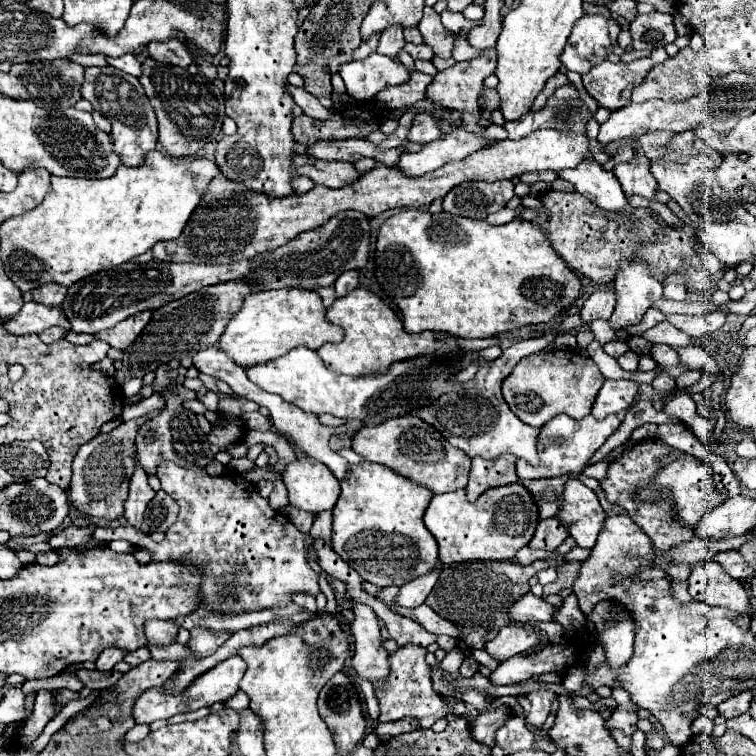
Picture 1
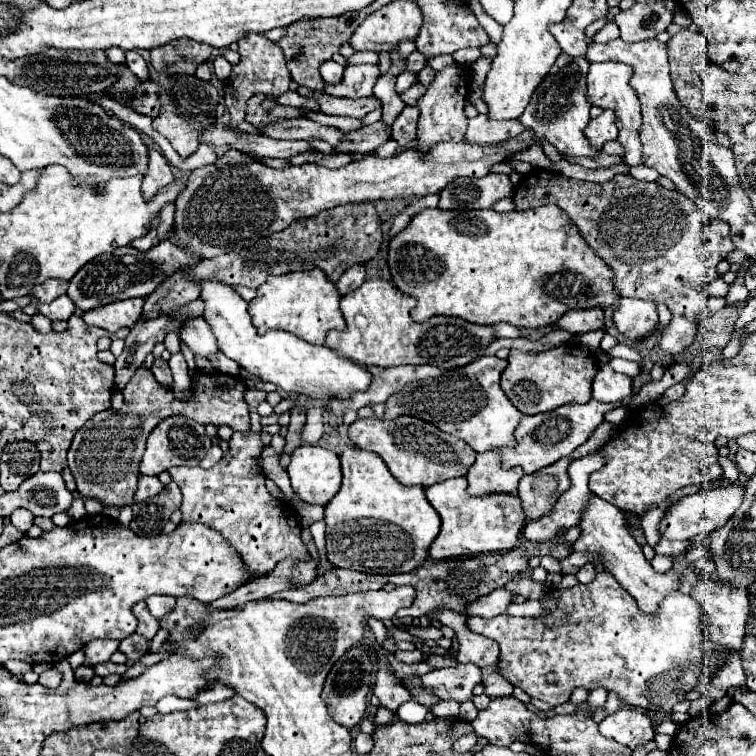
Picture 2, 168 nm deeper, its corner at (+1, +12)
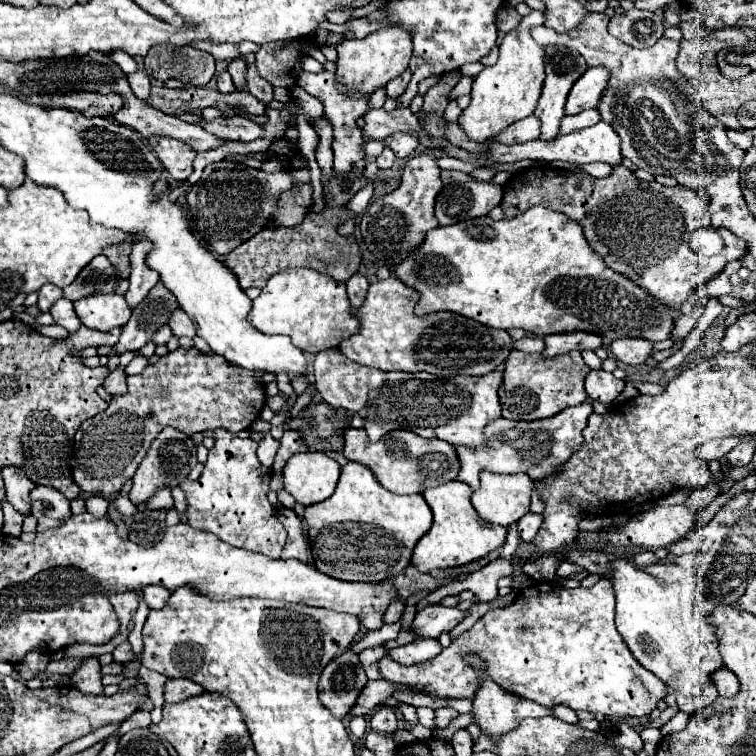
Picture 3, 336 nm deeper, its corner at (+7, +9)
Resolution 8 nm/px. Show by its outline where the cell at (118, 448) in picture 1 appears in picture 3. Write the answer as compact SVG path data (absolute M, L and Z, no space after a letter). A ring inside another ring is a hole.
M180 347L178 351L168 353L160 357L156 363L148 365L140 375L128 375L126 377L128 393L112 397L106 411L84 421L80 429L76 431L74 435L76 453L74 453L74 467L72 467L74 483L82 487L84 493L90 493L90 495L102 495L102 497L120 495L124 483L132 479L136 467L146 455L150 443L166 425L176 427L178 431L184 431L186 435L194 435L198 431L218 429L218 427L230 431L232 435L240 433L242 429L248 429L258 419L266 401L260 375L262 373L230 365L220 355L202 355L196 347L192 349Z

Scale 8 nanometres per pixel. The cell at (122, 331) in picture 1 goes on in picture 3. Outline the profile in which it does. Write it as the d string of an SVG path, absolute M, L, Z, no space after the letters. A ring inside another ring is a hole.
M92 295L74 303L76 315L88 329L110 331L128 323L132 309L122 295Z

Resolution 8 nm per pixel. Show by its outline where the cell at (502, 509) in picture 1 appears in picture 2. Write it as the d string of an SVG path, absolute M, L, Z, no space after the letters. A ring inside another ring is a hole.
M450 478L426 488L428 502L436 508L442 518L442 528L436 540L430 544L428 556L434 560L468 556L468 554L484 554L484 552L504 552L516 546L518 536L522 532L522 506L518 496L498 494L498 496L482 496L474 498L466 492L466 478Z

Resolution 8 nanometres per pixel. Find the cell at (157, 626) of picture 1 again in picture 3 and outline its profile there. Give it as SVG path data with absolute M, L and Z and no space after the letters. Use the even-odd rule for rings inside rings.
M148 585L148 587L144 587L142 595L144 595L144 601L150 609L160 609L168 601L170 591L164 587L158 587L158 585Z

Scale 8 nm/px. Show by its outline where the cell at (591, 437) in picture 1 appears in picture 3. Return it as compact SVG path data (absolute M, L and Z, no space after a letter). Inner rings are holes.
M582 403L576 407L568 407L560 411L560 415L554 415L552 419L538 419L538 421L508 421L508 419L496 419L488 423L484 429L484 435L488 439L486 447L468 449L468 447L456 447L460 457L460 473L458 481L464 481L472 489L478 487L478 473L482 469L492 473L526 473L530 479L544 479L554 473L554 469L560 463L566 463L570 455L580 447L584 441L582 431L586 427L588 415L592 413L590 403Z

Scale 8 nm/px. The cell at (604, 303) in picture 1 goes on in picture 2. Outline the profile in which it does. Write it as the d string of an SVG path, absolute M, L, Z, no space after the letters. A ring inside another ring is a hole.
M602 310L566 312L566 316L562 316L556 322L556 328L566 330L570 334L584 334L584 332L600 330L600 328L604 328L604 312Z

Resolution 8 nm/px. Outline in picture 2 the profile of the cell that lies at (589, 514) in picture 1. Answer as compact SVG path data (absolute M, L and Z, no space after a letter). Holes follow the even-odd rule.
M592 496L586 504L586 512L584 512L582 522L580 522L580 528L582 528L582 536L572 544L574 552L598 554L604 568L616 578L616 582L630 596L634 596L642 614L654 614L658 610L658 606L662 604L662 600L670 592L680 590L680 576L682 574L678 570L668 570L664 574L656 572L650 566L650 562L644 558L642 546L638 546L636 540L632 538L632 534L628 532L624 514L616 506L612 506L610 502L598 498L598 496Z

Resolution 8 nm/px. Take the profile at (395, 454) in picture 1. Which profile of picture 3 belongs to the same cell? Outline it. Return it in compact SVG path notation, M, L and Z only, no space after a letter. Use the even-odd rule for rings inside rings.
M348 429L344 431L344 441L346 459L368 465L368 469L372 469L382 487L400 495L422 493L430 487L454 481L460 469L460 459L454 445L440 439L424 439L408 429L390 431L376 443L368 439L364 429Z

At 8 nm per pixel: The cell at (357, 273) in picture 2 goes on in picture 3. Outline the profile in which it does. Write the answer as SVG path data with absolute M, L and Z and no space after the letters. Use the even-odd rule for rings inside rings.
M356 273L356 275L352 275L350 279L348 279L348 283L346 283L346 287L348 287L348 299L350 299L350 305L354 307L354 309L358 309L360 305L362 305L362 301L364 301L364 295L366 295L366 291L368 291L368 281L360 275L360 273Z

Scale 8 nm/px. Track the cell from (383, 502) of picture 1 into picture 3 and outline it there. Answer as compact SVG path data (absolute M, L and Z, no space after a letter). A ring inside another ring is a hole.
M356 461L342 467L332 497L306 507L308 541L318 571L342 581L384 581L410 565L412 551L432 527L432 511L422 495L396 495L384 489L374 473Z

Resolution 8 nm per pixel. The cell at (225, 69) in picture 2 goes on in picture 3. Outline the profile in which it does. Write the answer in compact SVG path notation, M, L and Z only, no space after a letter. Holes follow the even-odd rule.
M222 71L222 73L218 75L216 89L218 89L220 93L230 93L230 91L234 91L234 89L236 89L236 87L234 87L234 83L232 83L232 79L230 79L230 73L228 73L228 71Z

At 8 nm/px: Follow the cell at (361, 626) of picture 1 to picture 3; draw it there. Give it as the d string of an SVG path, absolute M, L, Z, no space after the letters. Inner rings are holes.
M390 707L378 709L378 711L372 715L372 719L370 719L370 727L376 729L376 731L380 731L380 733L394 733L396 727L398 727L394 709L390 709Z

